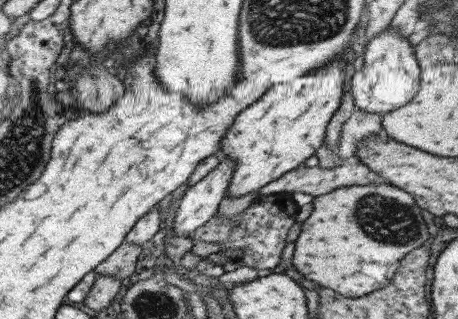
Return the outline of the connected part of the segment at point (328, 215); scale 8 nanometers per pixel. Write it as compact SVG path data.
M366 183L366 185L346 185L333 189L332 193L314 196L314 207L310 217L300 225L300 235L294 241L292 265L306 279L324 285L344 297L362 297L376 289L382 289L392 279L398 269L398 261L412 249L420 247L428 234L427 217L416 206L412 196L403 189L388 183Z

